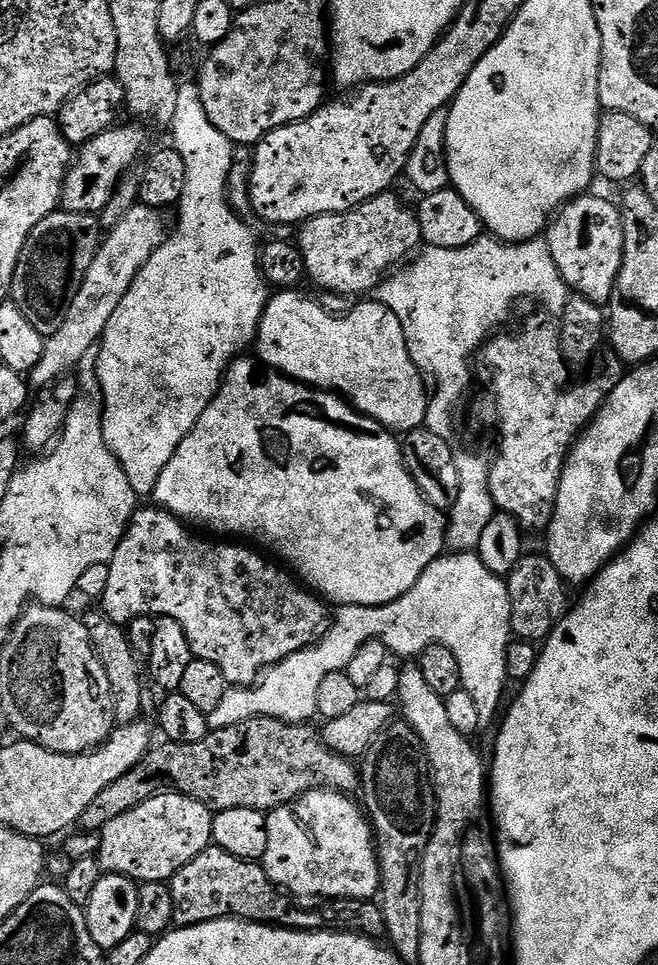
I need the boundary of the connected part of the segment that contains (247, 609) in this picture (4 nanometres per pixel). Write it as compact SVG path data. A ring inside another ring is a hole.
M159 506L151 507L137 507L108 565L109 577L102 597L102 612L113 623L128 626L131 620L139 618L140 612L149 612L152 618L174 618L174 622L186 630L193 657L214 662L214 666L218 666L218 670L222 670L228 679L229 685L238 688L253 687L269 668L280 664L290 654L308 648L328 633L329 605L317 593L298 582L287 567L281 566L263 551L240 542L225 542L220 538L203 540L192 533L195 531L185 521L179 520L171 512ZM180 548L188 551L192 559L189 564L180 553Z

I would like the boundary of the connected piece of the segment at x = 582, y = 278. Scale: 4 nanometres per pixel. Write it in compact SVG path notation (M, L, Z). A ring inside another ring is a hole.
M592 195L578 196L564 205L548 225L546 239L554 258L554 266L558 266L569 289L604 306L611 300L618 274L622 270L624 227L619 207L615 203L611 204L604 196Z

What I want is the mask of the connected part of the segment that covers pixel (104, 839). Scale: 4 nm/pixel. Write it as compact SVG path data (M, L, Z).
M161 792L159 796L152 796L146 802L142 802L142 806L126 810L126 814L114 818L114 822L106 822L106 826L99 831L98 861L100 860L105 873L122 874L137 882L149 884L159 880L171 881L174 873L182 870L186 862L198 858L198 854L202 854L202 850L206 850L212 844L213 815L212 809L194 798L183 796L180 792Z

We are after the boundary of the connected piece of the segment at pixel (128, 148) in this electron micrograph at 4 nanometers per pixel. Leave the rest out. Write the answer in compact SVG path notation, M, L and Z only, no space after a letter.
M126 124L106 130L98 134L98 138L90 138L90 142L79 145L72 165L62 186L60 208L65 212L103 213L110 198L120 187L121 180L129 175L128 172L141 159L140 151L144 148L144 132L136 124Z

